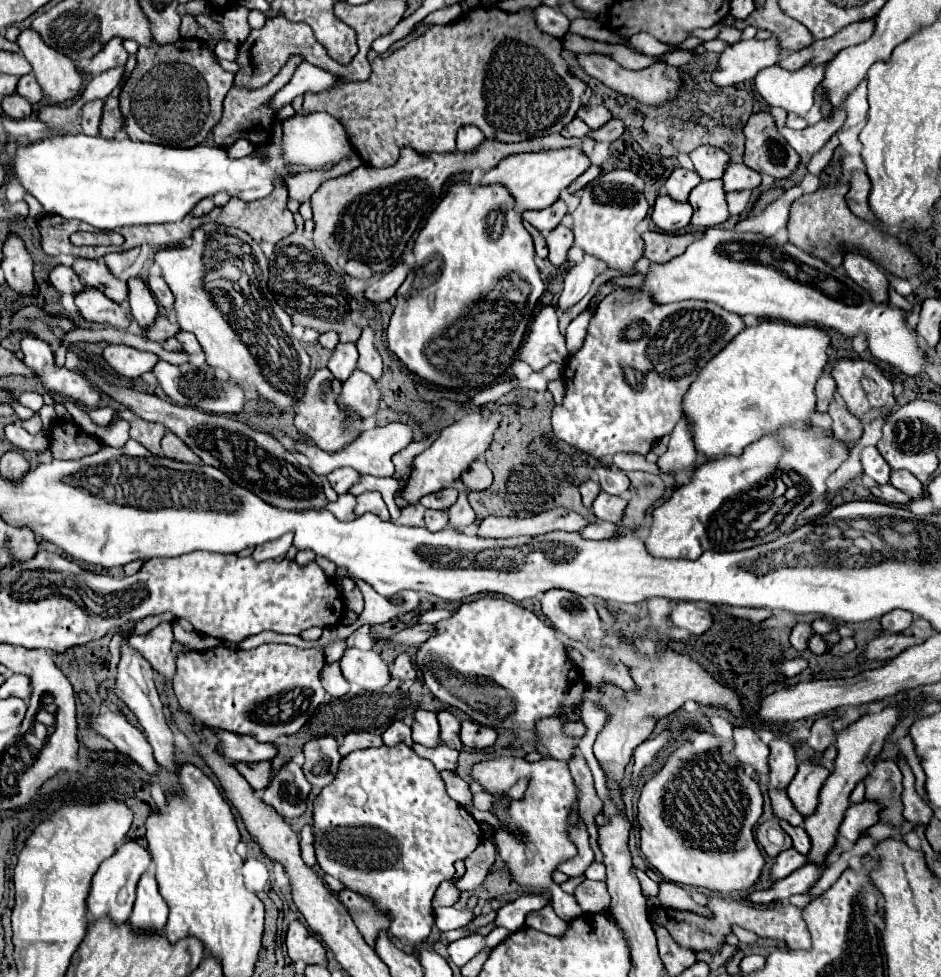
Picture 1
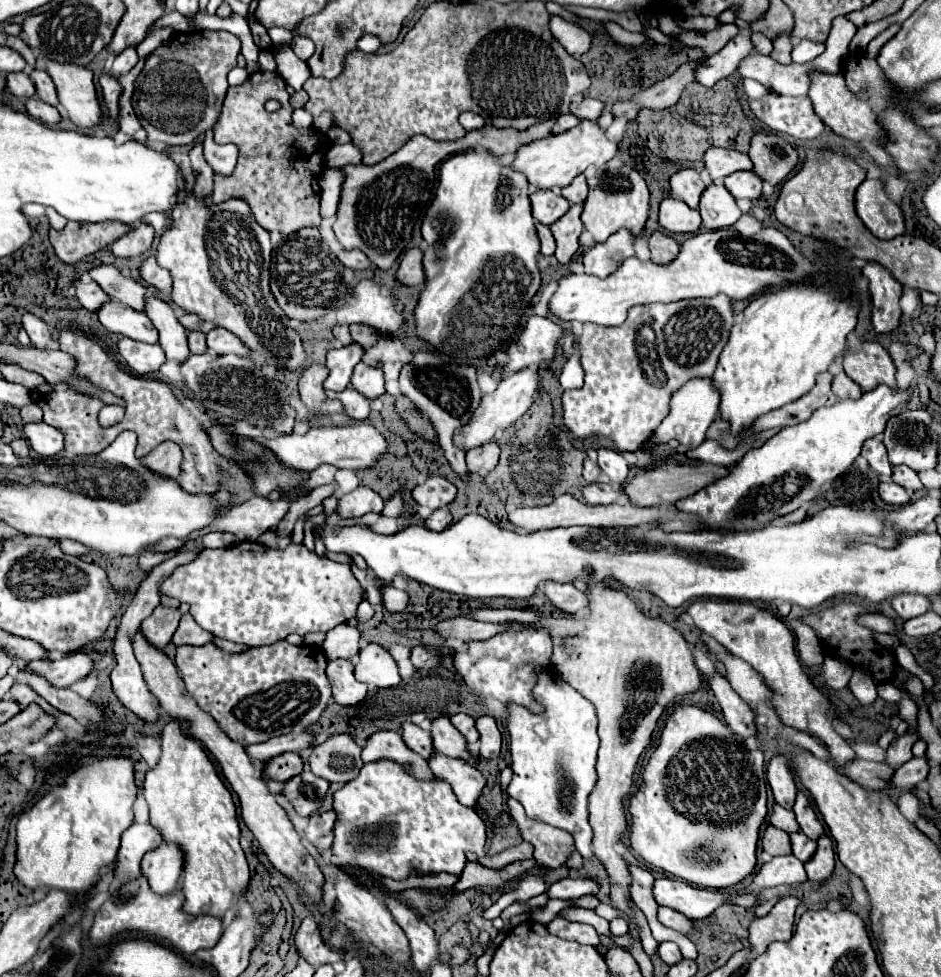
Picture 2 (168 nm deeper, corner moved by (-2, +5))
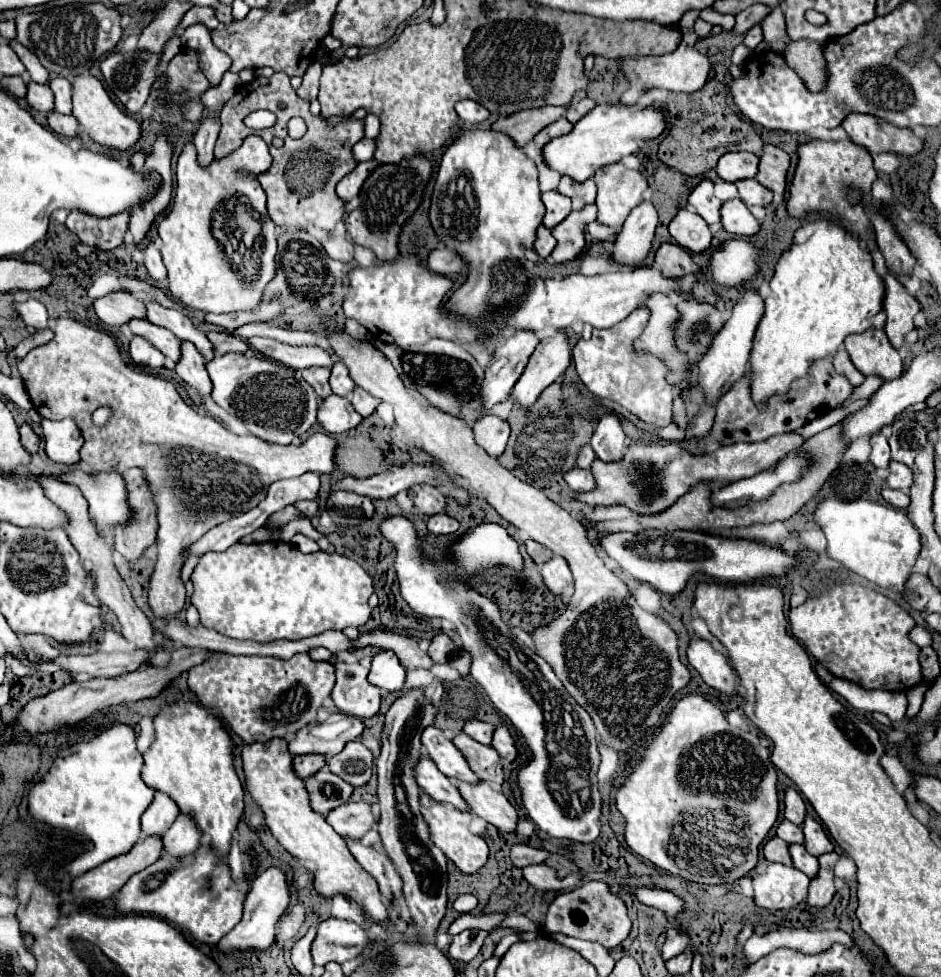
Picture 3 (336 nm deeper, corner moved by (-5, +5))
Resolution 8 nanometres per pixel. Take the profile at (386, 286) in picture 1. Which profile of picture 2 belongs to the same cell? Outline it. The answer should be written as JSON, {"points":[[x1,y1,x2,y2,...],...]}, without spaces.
{"points":[[412,247,404,253,402,261,400,261,400,269,398,269,398,281,404,285,422,285,424,281,424,267,422,267,422,249]]}

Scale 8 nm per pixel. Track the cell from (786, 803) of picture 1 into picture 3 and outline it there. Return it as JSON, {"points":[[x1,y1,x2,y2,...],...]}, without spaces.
{"points":[[783,819,777,827,777,837,781,837,787,843,803,843,803,831,799,825,791,823,789,819]]}

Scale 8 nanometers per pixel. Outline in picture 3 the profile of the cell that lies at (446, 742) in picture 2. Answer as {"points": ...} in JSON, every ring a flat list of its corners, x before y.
{"points":[[463,731,457,733,451,741,459,751,463,751,465,761,469,763,471,771,479,779,495,783,495,785,503,783,503,765,501,765,501,759,493,747,475,743,475,739,465,735]]}

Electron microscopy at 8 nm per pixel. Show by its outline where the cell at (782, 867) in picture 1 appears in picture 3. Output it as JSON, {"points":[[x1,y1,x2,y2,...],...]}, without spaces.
{"points":[[769,863,765,873,753,877,755,903,765,909,791,909,807,897,809,877,795,867]]}

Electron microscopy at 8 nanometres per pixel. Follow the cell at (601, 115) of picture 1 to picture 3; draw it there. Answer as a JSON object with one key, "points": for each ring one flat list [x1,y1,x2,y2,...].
{"points":[[581,99,579,103,573,103,569,109,567,109,567,119,571,121,571,123,577,123,581,117,585,117,593,107,595,107,597,103,593,101,593,99]]}

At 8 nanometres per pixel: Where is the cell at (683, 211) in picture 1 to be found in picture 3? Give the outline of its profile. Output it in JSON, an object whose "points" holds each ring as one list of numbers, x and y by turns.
{"points":[[689,209,677,211,677,215,669,223,669,233,681,247,695,251,695,253,705,251,713,237,709,223,703,221,697,213,693,213]]}

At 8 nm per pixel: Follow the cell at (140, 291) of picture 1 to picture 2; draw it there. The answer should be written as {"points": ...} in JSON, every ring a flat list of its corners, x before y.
{"points":[[148,299,146,315,152,319,152,323,160,333,160,347,164,349,166,357,178,363,184,363,184,359,188,359,190,355,188,331,176,319,172,307,160,299]]}

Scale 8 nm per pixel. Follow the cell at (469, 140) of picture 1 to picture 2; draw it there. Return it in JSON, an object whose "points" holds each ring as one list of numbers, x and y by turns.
{"points":[[462,111,462,113,460,113,460,123,462,123,462,127,464,127,466,131,484,127,484,119,482,119,480,115,476,115,476,113,470,113,470,111]]}

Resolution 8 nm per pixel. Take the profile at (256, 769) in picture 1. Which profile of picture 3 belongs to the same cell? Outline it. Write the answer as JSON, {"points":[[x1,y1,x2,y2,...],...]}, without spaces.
{"points":[[297,755,297,757,293,757,293,771,301,779,307,779,315,771,319,771,321,767,325,767,323,755]]}

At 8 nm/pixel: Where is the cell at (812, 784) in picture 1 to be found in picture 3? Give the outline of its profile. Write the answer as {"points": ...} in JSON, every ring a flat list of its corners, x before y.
{"points":[[809,815,803,821,803,833,805,833,805,847,811,855,817,857,817,855,823,855,823,853,835,849,831,839,827,837,823,825,817,819,809,817]]}

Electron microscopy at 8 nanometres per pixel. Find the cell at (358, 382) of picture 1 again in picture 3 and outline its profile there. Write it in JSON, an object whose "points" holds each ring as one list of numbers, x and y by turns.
{"points":[[329,395,323,401,323,405,319,407,317,419,325,427,327,433,339,435,339,433,345,433,345,431,353,429,355,425,359,425,363,417,351,407,349,399,339,397,339,395]]}

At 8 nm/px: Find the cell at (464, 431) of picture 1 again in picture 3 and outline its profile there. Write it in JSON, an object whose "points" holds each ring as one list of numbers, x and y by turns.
{"points":[[561,331,551,339,541,339,523,375,515,383,509,399,519,403,523,409,531,407,539,399,543,389,547,389,569,367,569,361,571,347,567,345,567,339]]}

